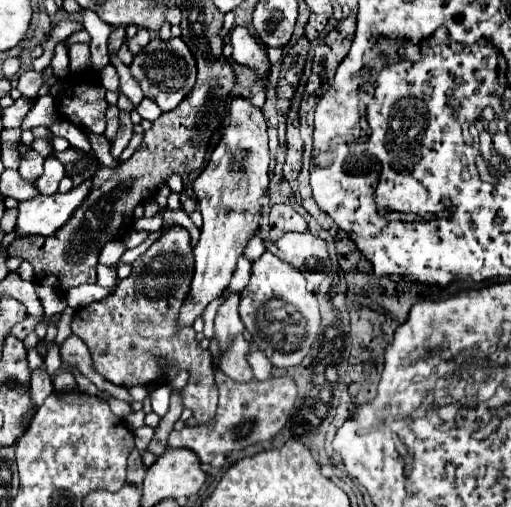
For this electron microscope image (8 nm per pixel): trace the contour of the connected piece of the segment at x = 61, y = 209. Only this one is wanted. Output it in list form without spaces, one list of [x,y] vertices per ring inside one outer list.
[[[88,180],[80,186],[72,188],[68,194],[52,194],[52,196],[36,196],[18,204],[18,222],[16,222],[16,238],[22,236],[50,236],[56,232],[70,214],[84,202],[88,196]]]

